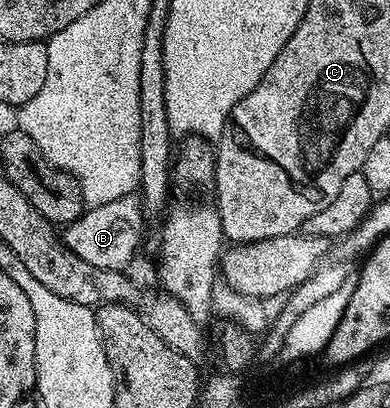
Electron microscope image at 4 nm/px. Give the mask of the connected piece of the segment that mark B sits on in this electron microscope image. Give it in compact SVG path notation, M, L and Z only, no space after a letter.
M138 194L117 197L117 201L109 201L109 205L87 207L81 217L73 223L66 224L61 238L66 247L81 257L81 261L89 261L89 265L97 265L97 269L113 269L123 271L135 259L135 250L143 239L143 218L145 212Z

